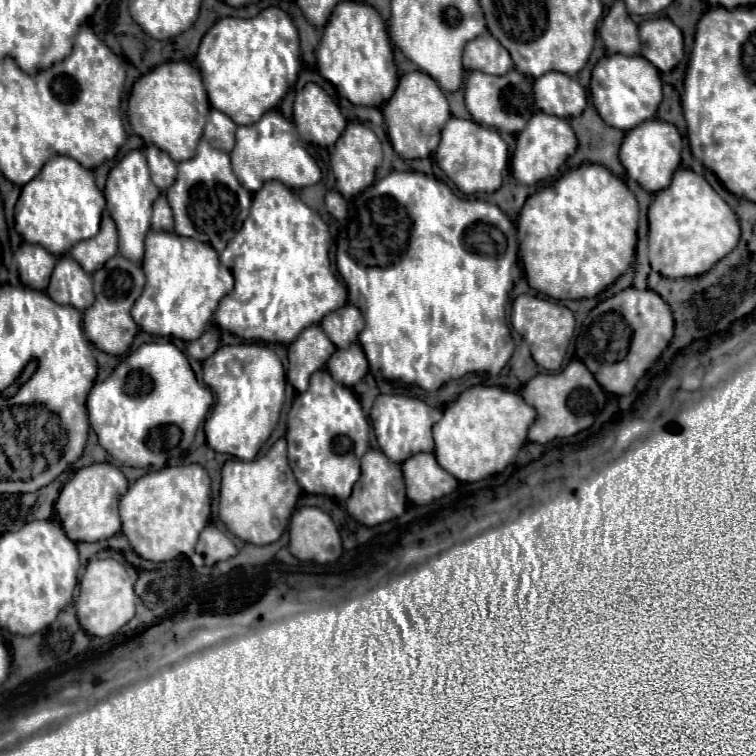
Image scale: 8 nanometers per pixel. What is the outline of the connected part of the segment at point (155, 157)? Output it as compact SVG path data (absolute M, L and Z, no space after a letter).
M156 146L146 148L146 158L148 158L152 182L160 190L166 190L168 186L172 186L176 180L176 162L166 152L160 152L160 148Z

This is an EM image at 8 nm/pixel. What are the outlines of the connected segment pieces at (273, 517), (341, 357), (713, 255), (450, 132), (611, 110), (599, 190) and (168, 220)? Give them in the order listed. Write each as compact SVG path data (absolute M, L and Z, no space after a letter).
M280 438L262 458L252 462L228 460L224 464L220 486L220 520L234 536L250 544L272 544L288 528L298 496L300 486L288 466L286 440Z
M354 342L344 350L336 350L330 356L326 368L338 384L352 388L356 382L360 382L366 376L368 360L364 356L362 346L358 342Z
M678 168L672 184L654 196L650 206L650 250L652 270L666 278L700 276L736 248L740 240L738 218L714 192L702 174Z
M452 116L444 126L440 148L436 150L436 162L462 194L490 194L502 186L502 172L508 166L508 146L496 130L476 124L474 120Z
M624 54L604 56L592 72L590 96L598 114L608 126L628 132L636 124L656 116L658 104L662 102L660 72L652 64L648 64L644 56L624 56Z
M582 164L574 170L570 170L568 174L564 174L560 180L556 180L554 184L554 192L546 192L540 190L536 194L532 194L524 208L520 210L520 216L518 216L518 240L520 240L520 258L522 258L522 264L524 264L524 272L526 272L526 280L528 284L536 290L536 292L542 292L550 298L556 298L556 300L580 300L580 298L594 298L596 294L600 294L606 286L610 286L620 274L624 274L628 268L633 264L635 259L635 250L637 243L637 228L638 228L638 202L634 198L634 194L626 188L626 184L614 176L608 168L600 166L600 164Z
M160 194L152 206L152 230L164 230L170 232L174 226L174 218L172 218L172 208L166 200L164 194Z

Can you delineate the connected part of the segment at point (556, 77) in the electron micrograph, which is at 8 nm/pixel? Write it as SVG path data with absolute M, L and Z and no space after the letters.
M548 72L534 82L534 100L542 112L560 118L580 116L586 108L586 92L580 82L562 72Z

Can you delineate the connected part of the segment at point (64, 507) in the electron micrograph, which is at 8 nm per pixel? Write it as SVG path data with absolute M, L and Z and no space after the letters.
M90 464L80 468L62 488L56 500L56 514L70 540L74 542L98 542L120 532L118 502L128 490L128 480L114 464Z

